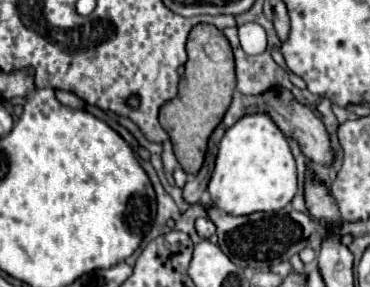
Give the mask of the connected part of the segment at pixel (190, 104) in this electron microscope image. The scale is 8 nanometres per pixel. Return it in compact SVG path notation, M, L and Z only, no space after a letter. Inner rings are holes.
M196 25L192 27L186 43L188 61L184 71L184 81L180 79L178 97L168 101L164 109L160 109L160 125L168 131L174 155L182 169L188 175L196 175L204 163L206 143L210 133L222 121L226 109L230 107L232 93L236 89L236 75L234 75L234 57L228 45L228 39L220 29L214 25Z

